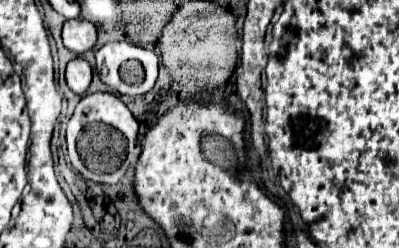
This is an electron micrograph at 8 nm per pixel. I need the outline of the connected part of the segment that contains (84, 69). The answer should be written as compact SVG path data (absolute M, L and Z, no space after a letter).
M77 57L73 61L67 63L67 73L65 73L65 79L67 79L67 85L73 93L77 95L83 95L91 83L91 67L85 59Z

